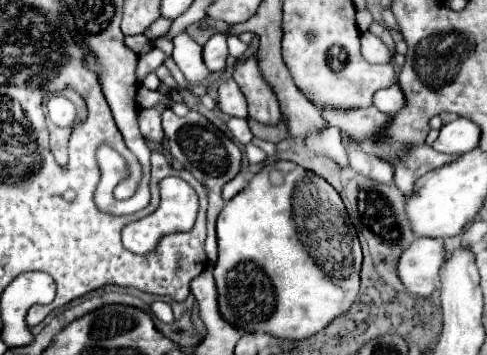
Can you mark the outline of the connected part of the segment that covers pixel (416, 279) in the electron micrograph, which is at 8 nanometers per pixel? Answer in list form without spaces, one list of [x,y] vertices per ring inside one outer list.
[[[418,237],[400,257],[398,275],[404,287],[420,297],[432,297],[440,289],[440,267],[444,263],[444,241]]]

